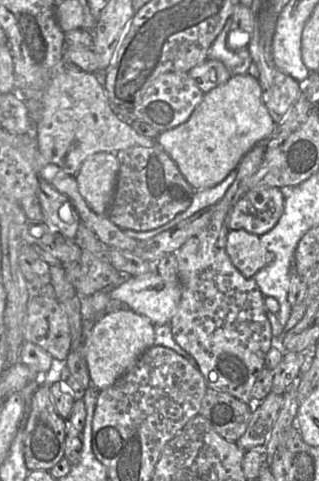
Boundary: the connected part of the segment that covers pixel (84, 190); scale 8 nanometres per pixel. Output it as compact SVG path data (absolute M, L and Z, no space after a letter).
M97 152L83 162L75 176L81 195L98 215L107 215L114 196L118 171L116 153Z

